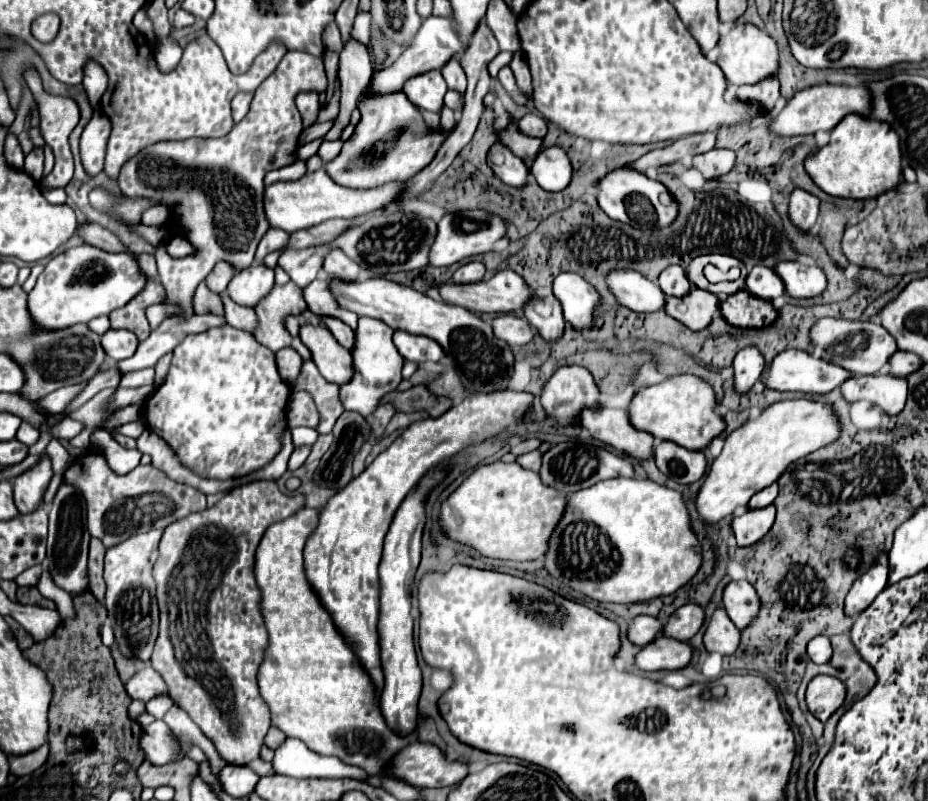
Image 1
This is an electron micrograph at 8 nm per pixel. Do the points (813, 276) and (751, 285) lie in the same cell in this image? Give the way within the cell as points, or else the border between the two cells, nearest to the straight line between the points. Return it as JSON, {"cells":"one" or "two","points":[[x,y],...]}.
{"cells":"two","points":[[773,268],[774,273],[778,275],[778,277],[780,277],[780,279],[782,280],[782,283],[785,287],[785,292]]}

